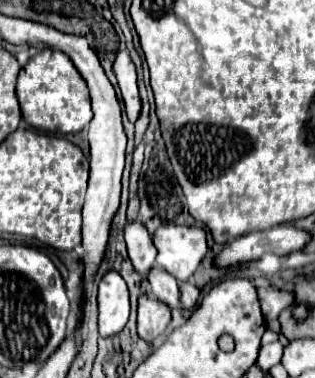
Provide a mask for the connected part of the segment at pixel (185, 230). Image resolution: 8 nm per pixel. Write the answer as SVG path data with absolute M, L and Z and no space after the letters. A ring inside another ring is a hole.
M159 227L153 233L157 265L177 281L187 281L207 255L207 231L203 227Z

